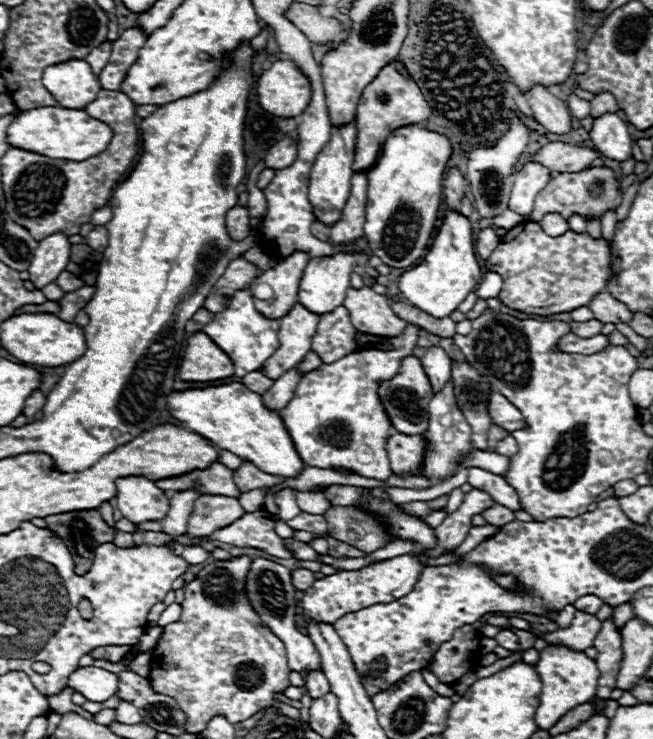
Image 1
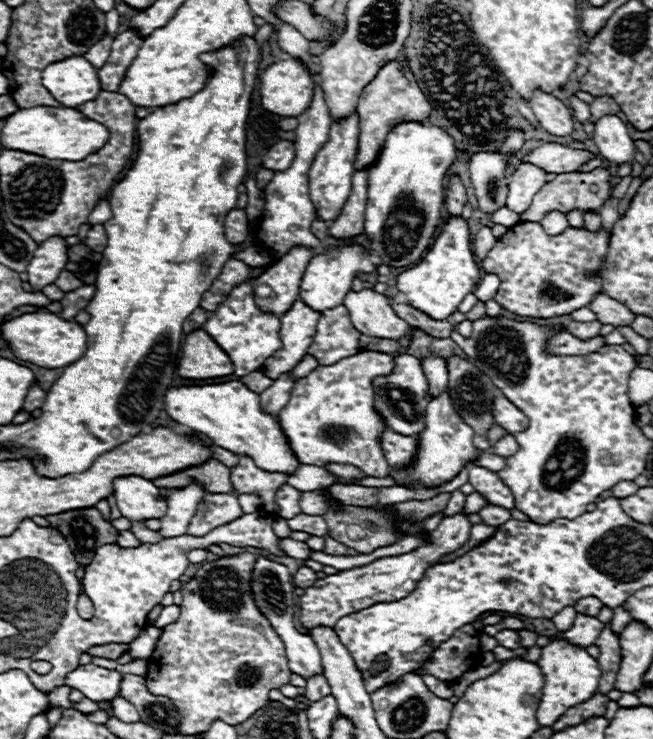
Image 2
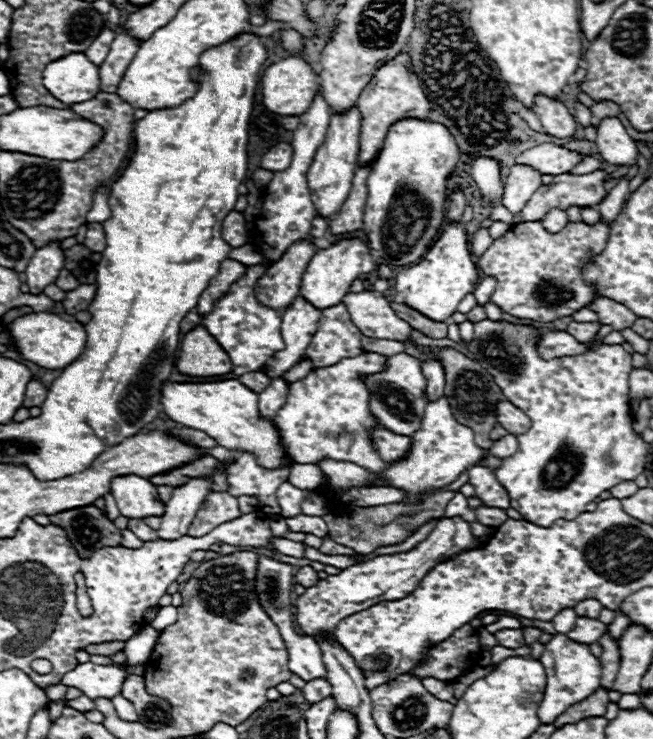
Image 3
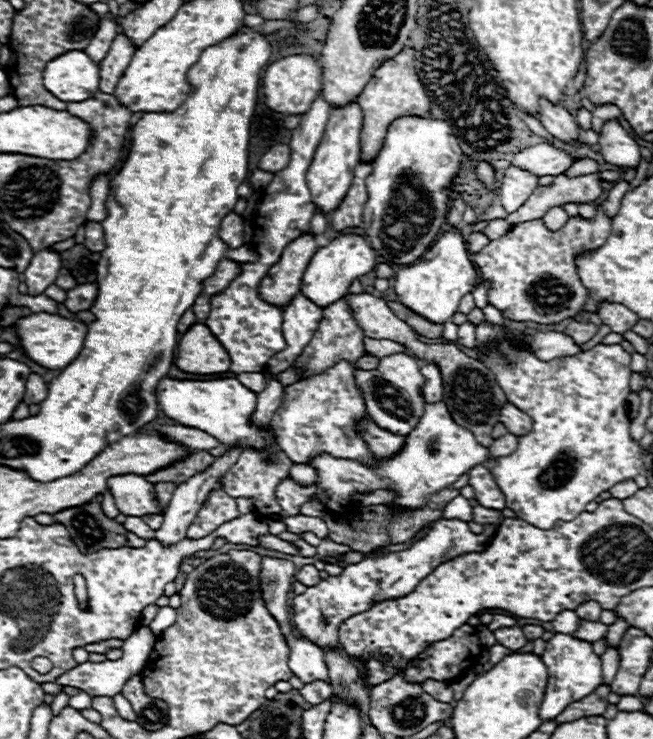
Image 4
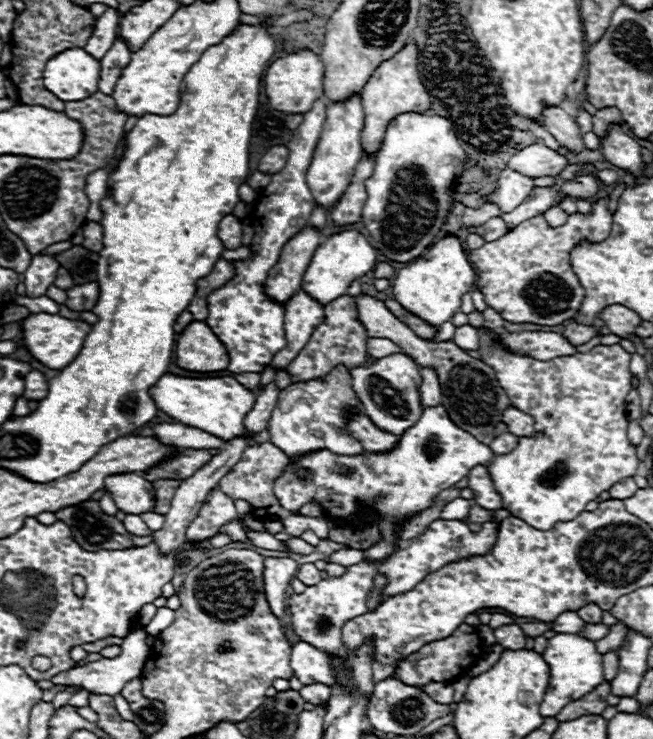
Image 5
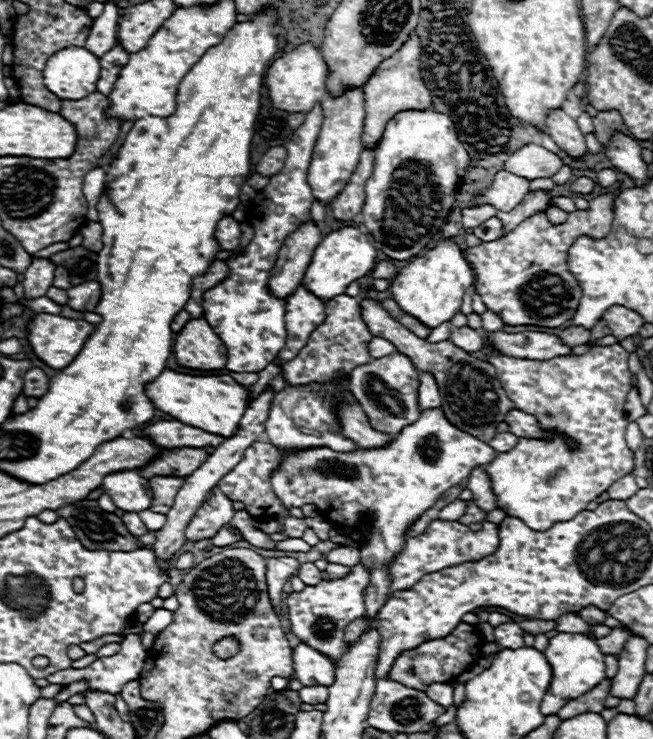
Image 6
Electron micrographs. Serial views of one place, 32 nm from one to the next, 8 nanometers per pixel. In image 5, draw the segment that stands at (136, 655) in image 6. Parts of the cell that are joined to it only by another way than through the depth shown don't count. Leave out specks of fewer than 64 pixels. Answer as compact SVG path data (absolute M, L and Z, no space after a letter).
M138 628L138 630L134 630L132 634L128 634L124 638L124 642L122 642L122 654L118 658L102 658L98 662L76 666L72 670L66 670L66 672L54 676L52 682L60 684L60 686L80 686L80 688L84 688L90 694L110 694L110 696L116 696L116 694L120 694L122 686L130 678L136 678L136 676L142 674L144 662L146 662L148 654L150 654L150 646L148 646L146 640L148 640L148 632L144 628Z

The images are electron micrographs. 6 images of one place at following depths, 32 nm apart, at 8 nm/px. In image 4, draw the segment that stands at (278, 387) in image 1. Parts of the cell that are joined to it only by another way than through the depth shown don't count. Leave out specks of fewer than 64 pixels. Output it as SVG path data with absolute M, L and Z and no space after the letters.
M274 378L268 382L268 386L258 392L258 404L256 404L256 412L254 412L254 422L258 424L266 424L270 422L270 418L274 416L274 412L280 408L282 404L282 396L284 396L284 386Z

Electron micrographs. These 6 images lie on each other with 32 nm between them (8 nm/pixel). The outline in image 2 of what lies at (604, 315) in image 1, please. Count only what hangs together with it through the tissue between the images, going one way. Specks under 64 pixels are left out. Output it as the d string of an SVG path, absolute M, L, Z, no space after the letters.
M598 294L588 308L596 314L596 318L602 324L611 324L613 326L630 326L635 318L622 302L610 298L608 294Z

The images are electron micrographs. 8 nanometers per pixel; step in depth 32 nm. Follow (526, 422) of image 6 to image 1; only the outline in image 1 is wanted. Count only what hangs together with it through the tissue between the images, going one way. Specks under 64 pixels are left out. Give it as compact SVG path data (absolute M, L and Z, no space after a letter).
M490 392L490 396L488 396L488 414L496 426L500 426L508 432L520 430L526 426L526 420L518 412L518 408L498 392Z

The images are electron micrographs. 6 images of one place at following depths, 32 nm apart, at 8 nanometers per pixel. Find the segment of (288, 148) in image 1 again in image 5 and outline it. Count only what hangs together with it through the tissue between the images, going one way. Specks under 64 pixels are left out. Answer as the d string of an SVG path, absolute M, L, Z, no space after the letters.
M274 146L262 156L258 170L266 172L266 174L276 174L286 166L286 160L288 160L288 148L286 146Z

